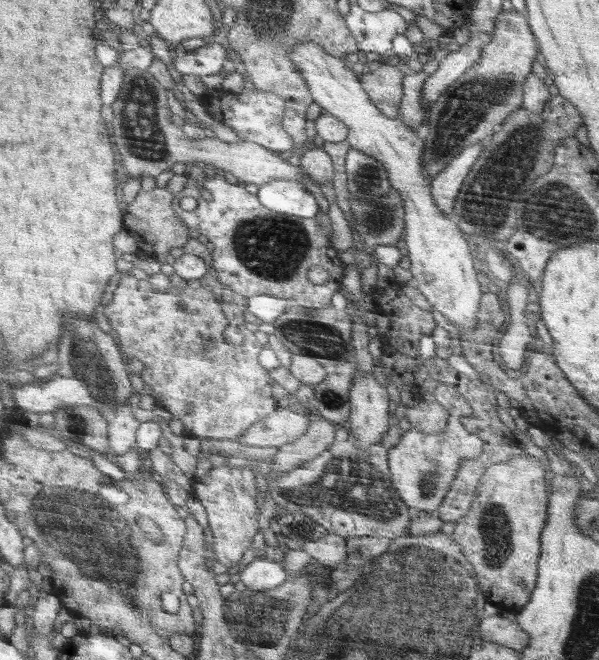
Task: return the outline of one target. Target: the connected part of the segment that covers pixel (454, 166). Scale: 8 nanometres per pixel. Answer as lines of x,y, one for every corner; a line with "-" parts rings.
487,142
483,144
474,144
473,147
468,147
458,155
440,175
433,178
430,184
432,189
433,199
437,203
437,207
446,215
451,215
453,206
460,193
462,184
473,164
480,157
480,153
485,148

